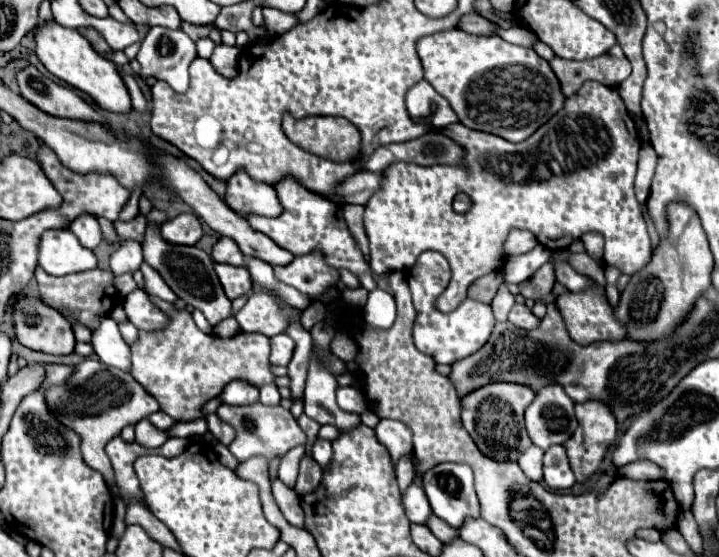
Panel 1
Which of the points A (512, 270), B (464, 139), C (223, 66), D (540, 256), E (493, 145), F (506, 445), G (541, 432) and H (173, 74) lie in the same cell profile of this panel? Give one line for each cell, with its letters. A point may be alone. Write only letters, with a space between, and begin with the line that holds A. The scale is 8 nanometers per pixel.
A D
B E
C
F
G
H

